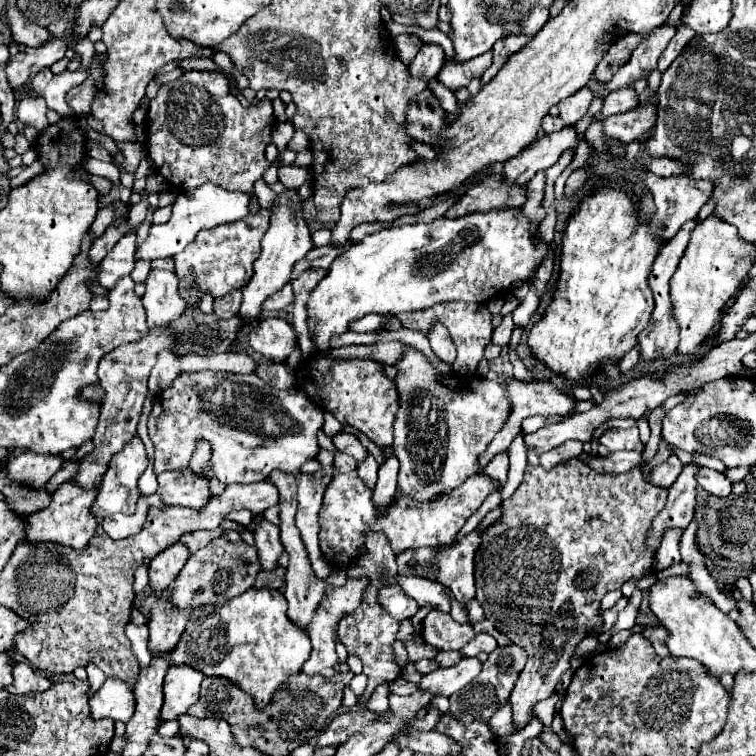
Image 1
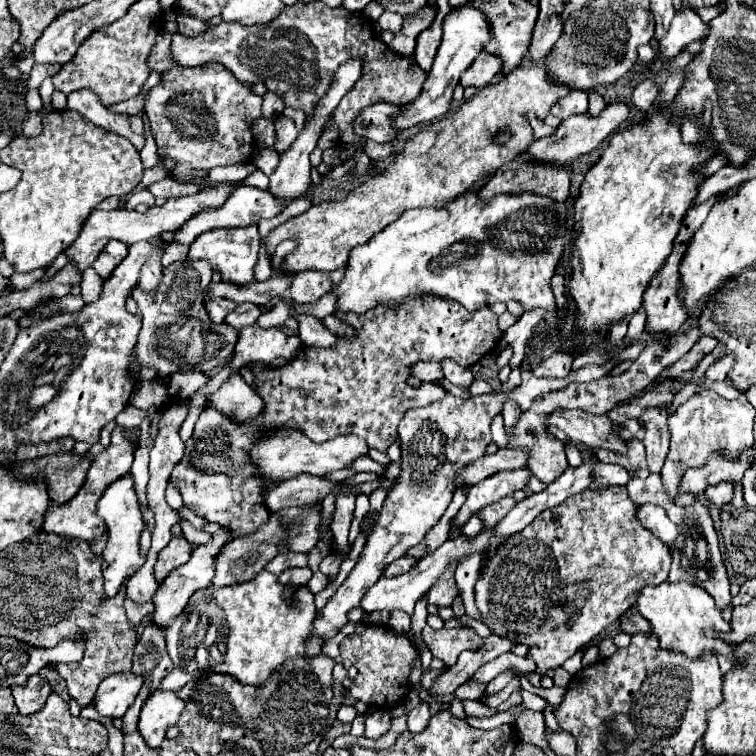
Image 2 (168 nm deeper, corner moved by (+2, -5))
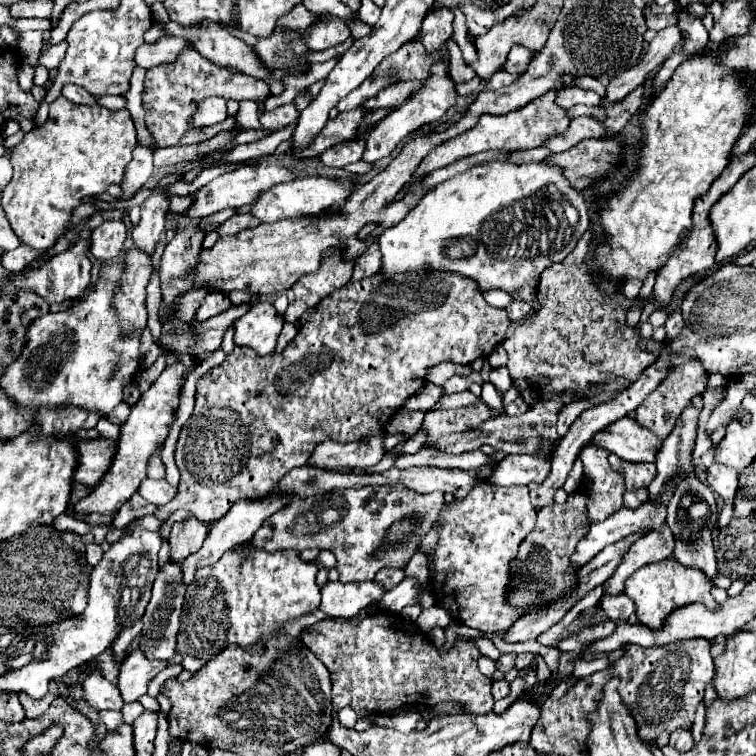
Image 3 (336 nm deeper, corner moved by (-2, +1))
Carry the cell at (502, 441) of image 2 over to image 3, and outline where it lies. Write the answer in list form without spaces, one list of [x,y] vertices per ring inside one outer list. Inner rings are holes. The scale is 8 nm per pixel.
[[[489,381],[482,384],[482,400],[489,406],[498,409],[501,413],[504,413],[504,407],[502,405],[502,397],[499,395],[497,389]]]

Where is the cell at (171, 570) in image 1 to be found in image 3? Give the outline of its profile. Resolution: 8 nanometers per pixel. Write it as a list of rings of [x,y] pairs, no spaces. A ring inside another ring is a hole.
[[[188,518],[184,522],[176,522],[172,526],[172,532],[170,532],[170,546],[172,546],[172,552],[170,552],[170,560],[174,562],[182,562],[184,558],[188,558],[192,552],[196,552],[204,538],[208,534],[208,524],[204,522],[198,522],[198,518]]]

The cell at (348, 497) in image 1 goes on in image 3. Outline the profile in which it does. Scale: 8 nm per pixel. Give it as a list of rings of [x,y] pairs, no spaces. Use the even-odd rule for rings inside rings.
[[[506,456],[500,460],[486,482],[492,486],[518,486],[530,482],[544,482],[550,474],[550,462],[534,456]]]

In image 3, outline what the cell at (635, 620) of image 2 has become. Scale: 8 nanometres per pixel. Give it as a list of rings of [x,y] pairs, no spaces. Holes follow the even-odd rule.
[[[606,596],[602,598],[602,610],[610,616],[610,620],[628,620],[634,614],[634,602],[626,596]]]

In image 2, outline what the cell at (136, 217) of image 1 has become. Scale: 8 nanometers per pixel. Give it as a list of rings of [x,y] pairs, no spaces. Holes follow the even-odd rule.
[[[110,240],[106,244],[106,248],[100,252],[100,256],[94,260],[92,268],[102,276],[110,276],[110,272],[126,258],[126,252],[128,252],[128,244],[122,244],[120,240]]]

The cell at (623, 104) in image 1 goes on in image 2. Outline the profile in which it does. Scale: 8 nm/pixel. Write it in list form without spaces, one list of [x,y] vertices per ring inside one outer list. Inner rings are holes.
[[[646,78],[646,80],[642,80],[642,82],[634,88],[632,104],[634,104],[638,110],[646,112],[646,110],[654,104],[658,92],[660,92],[660,88],[654,84],[654,80],[652,80],[652,78]]]

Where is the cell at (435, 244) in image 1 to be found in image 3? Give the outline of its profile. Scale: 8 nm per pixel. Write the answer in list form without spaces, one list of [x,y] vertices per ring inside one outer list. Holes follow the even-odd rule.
[[[492,160],[492,162],[484,162],[484,164],[478,164],[478,166],[472,166],[470,170],[438,184],[434,190],[430,190],[420,202],[418,206],[414,206],[408,216],[398,222],[396,226],[388,228],[378,244],[380,244],[380,252],[382,252],[382,266],[380,266],[380,272],[382,274],[396,274],[396,272],[410,272],[410,270],[444,270],[444,272],[458,272],[460,276],[466,276],[470,280],[474,280],[478,284],[478,290],[480,292],[488,292],[488,290],[494,290],[494,288],[500,288],[500,290],[506,290],[512,300],[516,302],[526,302],[532,306],[532,310],[536,310],[540,304],[538,304],[538,278],[542,274],[542,270],[546,270],[550,264],[554,262],[562,262],[566,258],[566,254],[570,254],[570,250],[574,250],[576,242],[582,238],[582,234],[588,230],[588,208],[586,208],[586,202],[582,198],[580,192],[576,192],[568,180],[562,176],[562,170],[554,168],[554,166],[548,166],[548,164],[540,164],[540,162],[532,162],[532,164],[510,164],[508,160]]]

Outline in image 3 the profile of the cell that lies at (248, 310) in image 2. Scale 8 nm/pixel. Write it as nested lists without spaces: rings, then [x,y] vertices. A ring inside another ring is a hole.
[[[238,304],[238,306],[230,306],[230,310],[206,320],[206,322],[196,322],[196,334],[198,334],[198,344],[190,350],[192,356],[204,356],[204,352],[214,352],[220,348],[222,338],[226,334],[226,330],[238,320],[242,318],[246,312],[250,310],[250,304]]]

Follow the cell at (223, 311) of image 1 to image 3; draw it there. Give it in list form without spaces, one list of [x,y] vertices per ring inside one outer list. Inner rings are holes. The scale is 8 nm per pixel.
[[[218,292],[208,294],[208,296],[202,300],[200,308],[196,310],[194,320],[204,322],[204,320],[208,320],[208,318],[212,318],[212,316],[216,316],[216,314],[228,310],[230,306],[232,306],[232,302],[230,302],[230,298],[228,298],[226,294],[218,294]]]

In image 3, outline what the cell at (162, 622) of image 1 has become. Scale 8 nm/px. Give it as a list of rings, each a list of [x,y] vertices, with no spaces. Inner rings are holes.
[[[274,494],[274,496],[264,498],[264,500],[252,500],[252,502],[242,500],[242,502],[236,502],[224,518],[220,518],[218,522],[212,524],[212,528],[210,528],[210,532],[208,532],[208,536],[206,536],[202,548],[200,548],[198,552],[190,554],[190,558],[186,558],[186,560],[182,562],[182,574],[184,574],[182,580],[184,580],[184,586],[188,586],[188,584],[194,580],[194,574],[196,574],[198,568],[202,568],[202,566],[212,566],[214,562],[220,560],[222,554],[226,554],[226,552],[230,552],[232,548],[238,548],[238,546],[244,546],[246,542],[250,542],[252,536],[254,536],[254,532],[262,526],[262,522],[264,522],[266,518],[270,518],[274,512],[278,512],[280,508],[284,508],[288,502],[290,502],[290,498],[284,496],[284,494]]]

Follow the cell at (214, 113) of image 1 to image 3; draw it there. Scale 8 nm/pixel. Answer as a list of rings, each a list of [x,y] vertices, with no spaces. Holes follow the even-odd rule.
[[[194,48],[182,50],[182,54],[172,64],[156,66],[146,72],[146,82],[144,82],[144,92],[142,92],[142,104],[144,104],[144,110],[148,110],[146,128],[156,138],[160,148],[180,144],[186,132],[196,130],[190,122],[192,114],[198,110],[198,100],[204,100],[208,96],[222,96],[224,100],[236,100],[236,102],[254,100],[256,104],[262,104],[270,96],[270,88],[264,82],[258,82],[258,78],[250,78],[246,74],[232,74],[230,70],[222,70],[222,66],[214,66],[214,62],[210,62],[208,58],[202,58]]]

